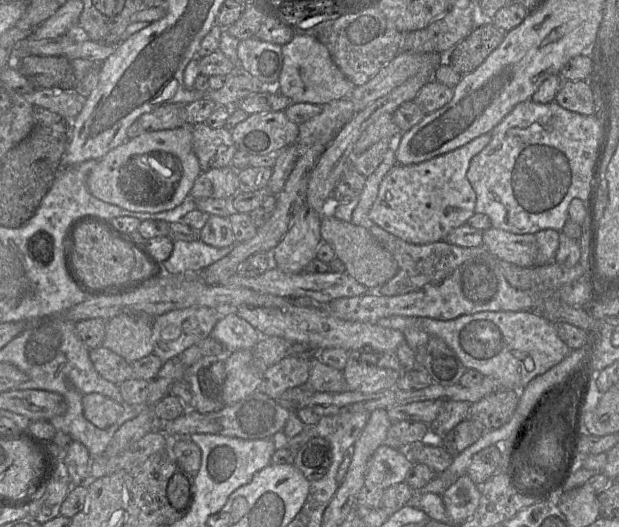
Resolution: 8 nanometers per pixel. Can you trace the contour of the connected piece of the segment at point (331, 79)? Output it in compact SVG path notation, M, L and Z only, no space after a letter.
M297 35L282 46L283 67L276 90L292 103L325 105L349 97L355 85L333 62L327 47L312 36Z

